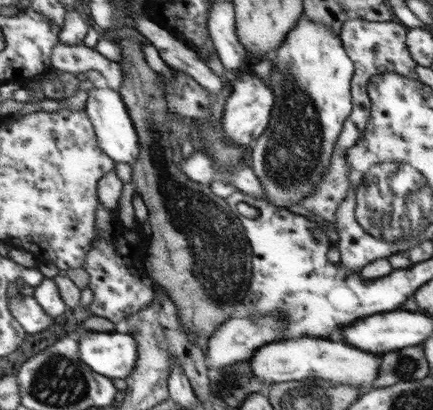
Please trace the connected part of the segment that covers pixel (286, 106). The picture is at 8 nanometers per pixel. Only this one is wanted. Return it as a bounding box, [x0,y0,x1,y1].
[249,16,356,208]

